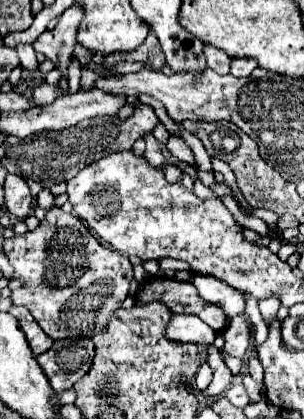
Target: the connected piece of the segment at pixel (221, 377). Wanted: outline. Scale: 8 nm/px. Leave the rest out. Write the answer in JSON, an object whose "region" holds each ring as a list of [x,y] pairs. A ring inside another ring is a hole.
{"region":[[[215,345],[209,347],[209,359],[207,359],[207,363],[209,363],[211,369],[213,369],[213,381],[211,381],[211,385],[203,391],[203,395],[209,397],[209,399],[215,399],[215,397],[219,397],[221,393],[225,393],[225,391],[229,389],[233,377],[231,377],[231,373],[229,373],[225,361],[219,359],[219,351],[217,351]]]}

